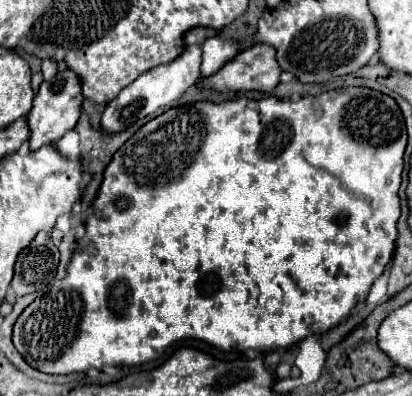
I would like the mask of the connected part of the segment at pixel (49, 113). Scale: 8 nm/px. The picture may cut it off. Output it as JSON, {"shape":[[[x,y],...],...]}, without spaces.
{"shape":[[[62,71],[54,75],[52,79],[44,81],[34,97],[34,105],[28,113],[28,129],[30,129],[30,151],[40,149],[42,145],[52,145],[56,143],[66,131],[74,129],[78,117],[80,117],[80,105],[82,105],[82,89],[80,89],[80,79],[70,71]]]}

